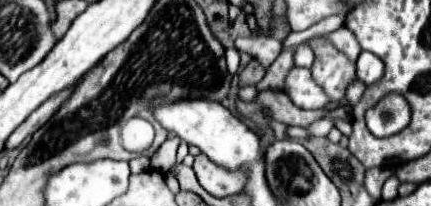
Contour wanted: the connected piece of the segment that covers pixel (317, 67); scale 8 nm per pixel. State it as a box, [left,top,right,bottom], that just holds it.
[309,37,357,95]

